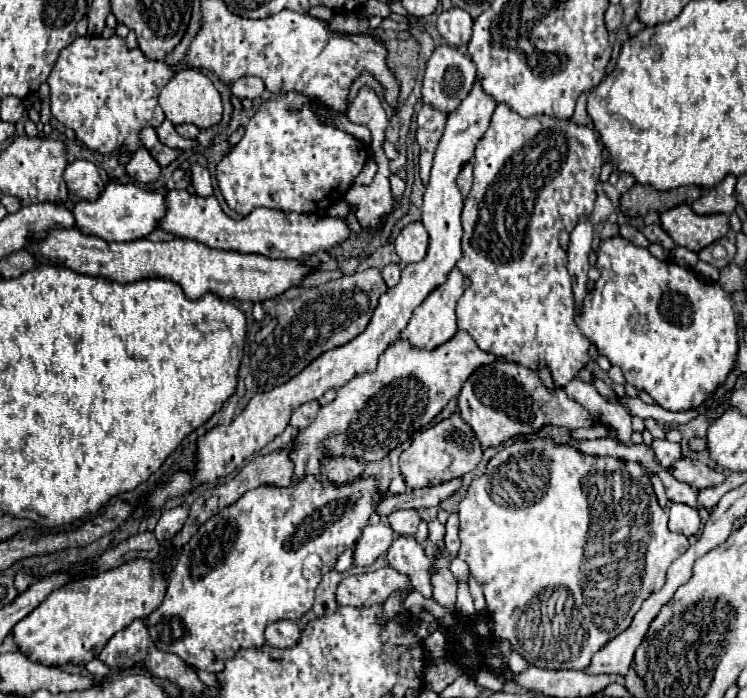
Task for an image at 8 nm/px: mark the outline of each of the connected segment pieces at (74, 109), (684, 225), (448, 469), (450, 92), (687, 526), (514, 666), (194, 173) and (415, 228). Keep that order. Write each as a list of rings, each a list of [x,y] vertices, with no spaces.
[[[117,34],[111,38],[83,36],[63,48],[55,68],[47,78],[47,84],[51,86],[51,112],[61,124],[73,128],[77,138],[91,150],[103,154],[117,150],[133,152],[139,148],[139,130],[145,126],[157,128],[165,120],[157,96],[171,76],[173,72],[163,62],[147,60],[141,50],[127,50],[125,40]]]
[[[681,204],[661,214],[661,226],[677,246],[701,252],[727,236],[729,214],[699,216],[687,204]]]
[[[451,414],[447,420],[417,432],[411,440],[411,446],[401,454],[399,464],[401,474],[405,476],[409,488],[425,488],[425,486],[439,486],[453,478],[461,478],[463,474],[477,468],[481,456],[483,456],[481,444],[473,434],[473,430],[469,428],[469,424],[465,424],[465,420],[459,414]]]
[[[443,44],[443,46],[435,48],[431,58],[427,60],[427,68],[425,68],[425,76],[423,76],[423,86],[421,86],[423,102],[431,104],[433,108],[443,110],[447,114],[453,112],[459,106],[459,102],[469,94],[469,90],[475,82],[475,72],[477,70],[475,70],[473,60],[467,54],[461,54],[457,46]]]
[[[671,504],[669,508],[669,528],[673,532],[681,532],[685,536],[697,534],[701,526],[699,512],[687,504]]]
[[[513,652],[511,654],[511,658],[509,658],[509,668],[511,668],[511,674],[521,674],[521,672],[525,672],[527,670],[527,662],[525,662],[525,658],[523,656],[519,656],[517,652]]]
[[[193,164],[191,166],[191,182],[195,186],[195,192],[199,196],[211,196],[213,194],[213,188],[211,188],[211,176],[209,176],[209,170],[201,164]]]
[[[421,222],[407,224],[395,238],[395,252],[403,264],[419,262],[427,254],[429,234]]]

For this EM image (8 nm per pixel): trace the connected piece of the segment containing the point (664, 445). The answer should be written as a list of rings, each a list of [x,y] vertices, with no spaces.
[[[653,440],[653,448],[655,448],[655,456],[659,458],[659,462],[665,468],[671,468],[677,460],[683,458],[681,444],[675,444],[675,442],[669,442],[669,440]]]

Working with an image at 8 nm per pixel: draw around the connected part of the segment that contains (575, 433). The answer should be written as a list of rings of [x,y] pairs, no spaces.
[[[597,423],[589,428],[574,429],[571,433],[571,436],[575,439],[593,440],[593,439],[604,438],[607,436],[607,434],[608,430],[606,426]]]

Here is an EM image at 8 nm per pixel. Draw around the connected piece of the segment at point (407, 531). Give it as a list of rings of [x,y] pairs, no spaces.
[[[415,510],[393,512],[387,520],[389,520],[389,524],[391,524],[391,528],[395,530],[397,536],[413,536],[417,532],[419,522],[421,522],[421,518]]]

